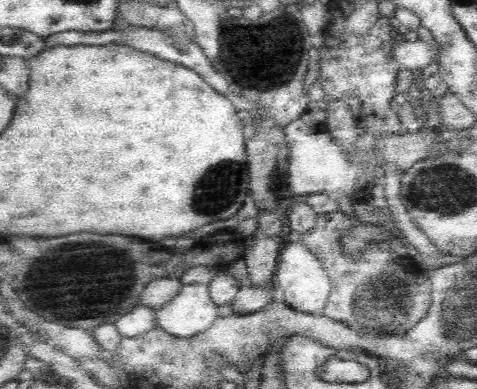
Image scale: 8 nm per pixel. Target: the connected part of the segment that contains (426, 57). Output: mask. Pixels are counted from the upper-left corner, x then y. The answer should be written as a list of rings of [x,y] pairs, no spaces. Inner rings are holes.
[[[416,40],[416,42],[402,42],[393,48],[393,57],[400,69],[423,70],[428,64],[437,58],[438,46],[435,42],[429,44]]]

